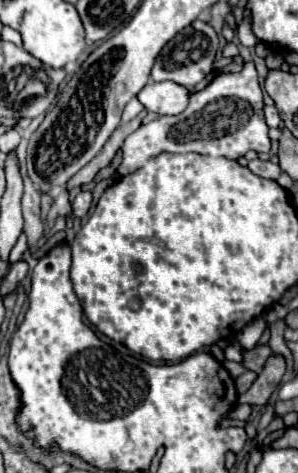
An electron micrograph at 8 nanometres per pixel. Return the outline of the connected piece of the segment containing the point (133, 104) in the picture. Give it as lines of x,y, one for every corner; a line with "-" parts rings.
132,98
132,100
128,102
128,106
124,108
122,120
124,120
124,122
128,122
128,120
132,120
134,116
138,116
142,110
144,110
144,106
140,104
140,100
138,100
138,98

